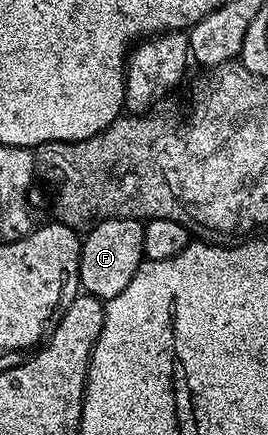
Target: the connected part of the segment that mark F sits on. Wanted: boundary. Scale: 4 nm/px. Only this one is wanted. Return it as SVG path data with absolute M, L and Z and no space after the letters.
M102 219L88 228L81 240L79 261L80 290L86 295L96 295L102 301L113 299L127 289L131 277L145 259L143 253L143 229L145 223L139 219Z

